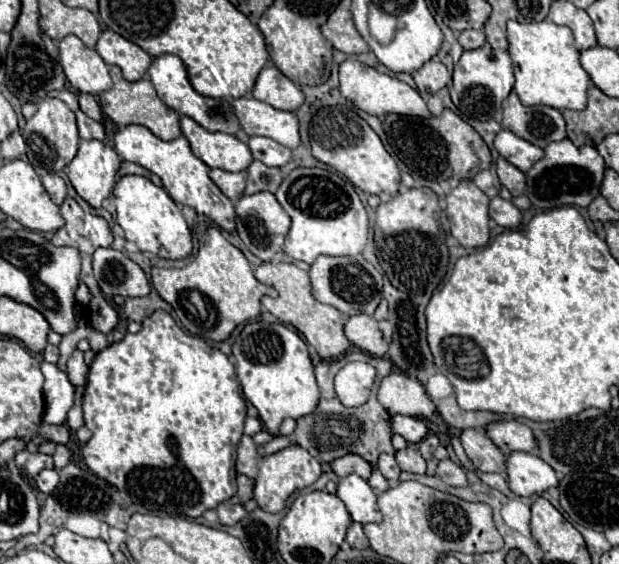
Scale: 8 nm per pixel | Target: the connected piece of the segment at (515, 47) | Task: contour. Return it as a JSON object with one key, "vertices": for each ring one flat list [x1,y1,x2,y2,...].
{"vertices":[[550,20,520,24,508,22,508,54,514,64,516,84,514,90,522,104,544,104,558,110,582,110,586,108,586,90,590,78,580,66,580,52,574,46,574,36,568,26,558,26]]}

